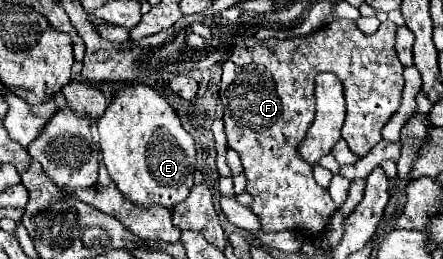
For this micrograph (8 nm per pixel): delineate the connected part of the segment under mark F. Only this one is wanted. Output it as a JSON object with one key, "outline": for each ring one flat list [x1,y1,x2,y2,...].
{"outline":[[334,19,326,27,306,35,292,39,266,39,260,41,254,35,244,37,238,43,228,61,222,63,222,81,220,81,220,101,224,107,224,131,228,139,228,147,240,153,244,175,248,179,246,191,254,197,252,211,260,217,264,233,294,229,294,231,310,231,312,235,320,235,326,229,330,215,336,211,334,201,328,191,314,181,312,167,302,159,298,147,302,139,306,139,306,131,314,119,314,77,318,71,332,71,344,83,346,95,346,121,341,136,358,157,368,155,368,151,382,141,380,131,386,121,396,113,400,105,400,93,404,89,402,71,404,67,398,63,396,51,396,25,390,21,380,23,374,35,364,35,358,31,356,23,350,19]]}

